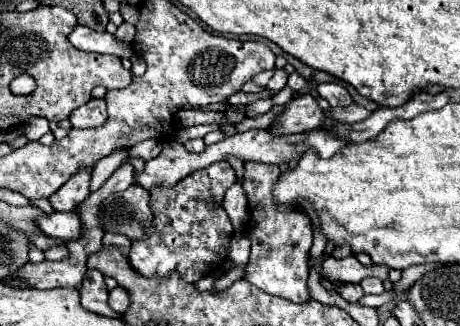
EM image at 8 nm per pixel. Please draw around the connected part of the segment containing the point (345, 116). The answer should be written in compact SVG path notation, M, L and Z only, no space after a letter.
M356 103L348 105L348 107L336 107L336 109L330 109L332 117L336 121L342 121L342 123L356 123L360 119L368 119L368 115L372 115L372 111L364 109L364 107L358 107Z

